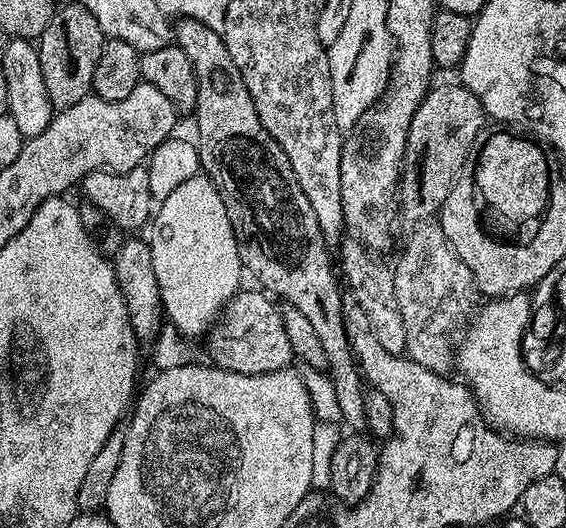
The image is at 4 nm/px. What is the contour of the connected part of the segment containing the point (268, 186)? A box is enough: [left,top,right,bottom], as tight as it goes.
[176,17,367,431]

